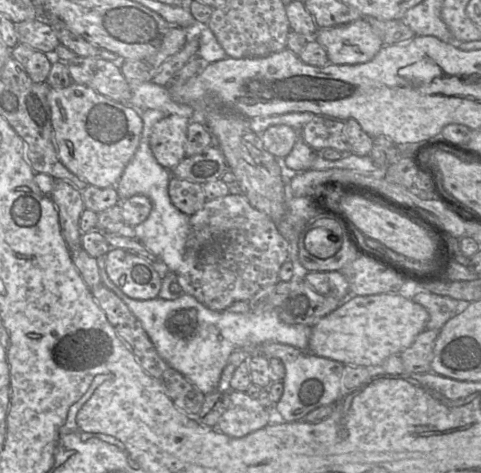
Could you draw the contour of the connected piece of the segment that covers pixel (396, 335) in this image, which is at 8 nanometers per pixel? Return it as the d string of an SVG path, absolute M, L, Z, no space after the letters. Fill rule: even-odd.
M398 293L350 295L333 312L311 327L308 349L312 354L344 365L380 367L391 355L400 355L426 330L427 310Z

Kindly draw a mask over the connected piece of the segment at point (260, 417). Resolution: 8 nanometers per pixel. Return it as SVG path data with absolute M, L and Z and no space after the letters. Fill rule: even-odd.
M229 391L230 406L220 417L216 427L223 434L241 438L270 424L269 409L246 392Z

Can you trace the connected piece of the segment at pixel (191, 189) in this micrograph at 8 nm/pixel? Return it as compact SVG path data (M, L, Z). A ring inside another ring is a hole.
M172 173L168 193L173 205L188 216L201 209L206 201L202 184L179 179Z

